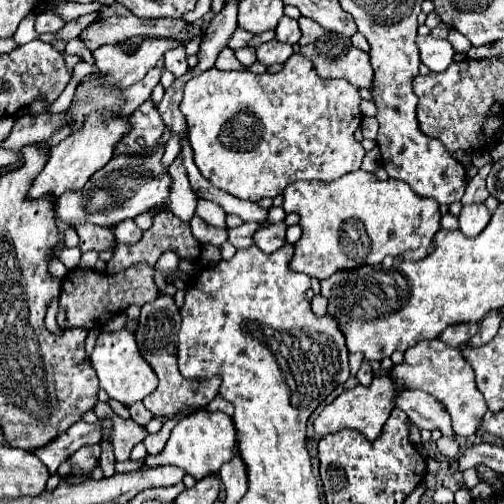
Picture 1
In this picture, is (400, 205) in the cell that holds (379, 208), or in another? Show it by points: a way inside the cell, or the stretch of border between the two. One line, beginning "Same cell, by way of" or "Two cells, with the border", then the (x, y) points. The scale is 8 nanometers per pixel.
Same cell, by way of (389, 210)

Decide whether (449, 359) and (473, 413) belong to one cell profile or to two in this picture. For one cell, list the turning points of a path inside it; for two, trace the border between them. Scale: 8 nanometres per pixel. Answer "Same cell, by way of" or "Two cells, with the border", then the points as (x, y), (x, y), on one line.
Same cell, by way of (458, 385)

